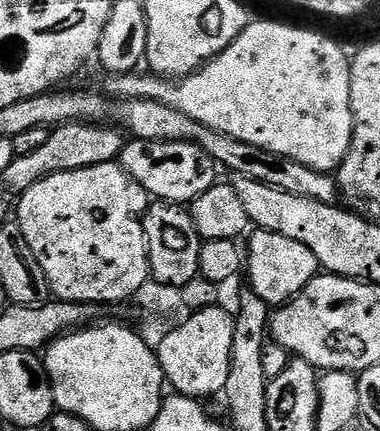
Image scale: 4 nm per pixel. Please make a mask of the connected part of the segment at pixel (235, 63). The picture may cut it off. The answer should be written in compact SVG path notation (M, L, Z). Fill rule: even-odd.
M253 20L234 39L234 43L227 45L218 56L207 61L202 68L191 73L188 77L176 79L165 79L155 75L143 77L143 72L117 73L109 76L107 92L113 98L129 101L130 99L150 99L158 103L166 103L182 115L190 115L190 119L198 119L198 123L206 123L206 127L214 127L214 131L222 131L222 135L230 135L242 143L250 143L254 147L262 147L266 151L274 151L278 155L286 155L290 159L298 159L298 163L306 163L306 167L314 167L323 173L332 173L339 170L348 148L352 142L352 104L350 103L350 57L336 41L315 33L312 29L295 29L292 25L283 25L280 21L256 21Z

